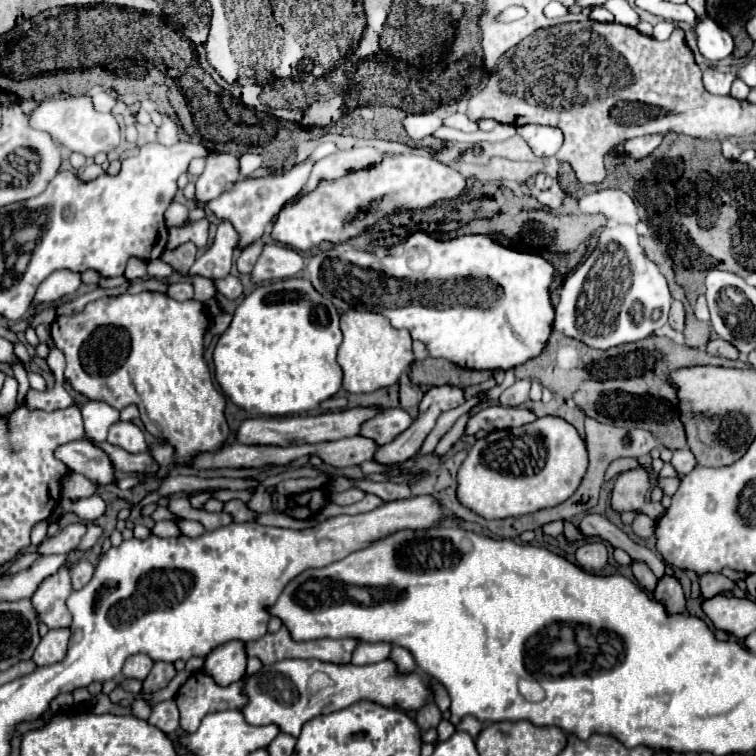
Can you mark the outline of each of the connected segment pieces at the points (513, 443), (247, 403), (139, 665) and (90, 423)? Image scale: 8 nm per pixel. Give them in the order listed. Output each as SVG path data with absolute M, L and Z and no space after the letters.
M540 417L534 423L476 439L458 469L456 497L484 519L520 517L564 503L578 489L586 467L586 443L578 431L560 417Z
M282 279L256 287L238 305L232 325L214 349L216 379L230 401L248 413L286 417L306 413L342 387L336 351L342 343L340 317L308 279Z
M132 655L132 657L126 659L122 675L142 681L142 679L146 679L148 671L152 669L152 665L154 665L154 661L148 655Z
M86 401L82 405L82 419L86 437L96 443L102 443L106 441L108 427L118 421L118 409L102 401Z

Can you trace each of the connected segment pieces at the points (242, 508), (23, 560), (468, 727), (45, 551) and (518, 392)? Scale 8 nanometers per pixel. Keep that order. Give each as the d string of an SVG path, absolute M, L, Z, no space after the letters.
M228 501L226 507L224 507L224 511L230 513L230 515L234 515L234 521L236 521L236 523L254 521L254 517L256 517L256 513L250 511L242 501Z
M24 551L22 555L18 555L18 557L12 561L12 565L8 567L8 571L6 571L6 573L14 575L14 573L18 573L20 569L28 569L36 557L38 557L38 555L36 555L34 551Z
M464 717L464 719L456 725L456 729L458 729L458 731L466 731L472 739L476 739L478 733L482 731L482 723L480 723L478 719L474 719L474 717Z
M74 523L64 527L58 535L54 537L46 537L38 547L36 553L38 555L52 555L52 553L68 553L72 549L76 549L76 545L80 543L80 539L86 533L86 525L82 523Z
M518 379L512 387L502 391L498 401L504 407L520 407L524 401L528 401L528 391L530 391L530 381L528 379Z

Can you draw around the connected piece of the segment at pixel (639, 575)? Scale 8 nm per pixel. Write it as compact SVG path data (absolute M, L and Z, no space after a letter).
M632 563L632 571L634 571L634 579L636 579L636 583L638 583L644 591L654 593L656 583L658 583L656 575L654 575L644 563Z

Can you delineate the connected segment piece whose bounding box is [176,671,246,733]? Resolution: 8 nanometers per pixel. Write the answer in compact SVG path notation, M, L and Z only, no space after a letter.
M202 671L192 673L192 677L182 685L182 689L176 695L176 705L180 709L180 727L192 733L198 729L200 721L208 713L244 707L246 699L240 693L242 687L242 681L230 687L218 687Z

